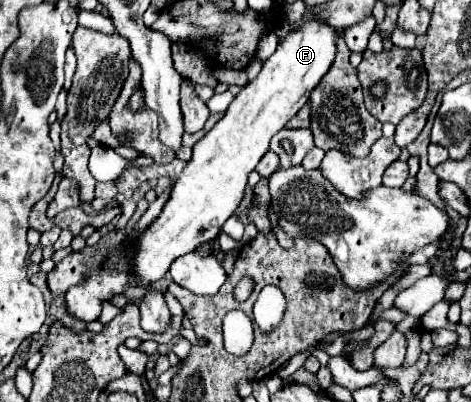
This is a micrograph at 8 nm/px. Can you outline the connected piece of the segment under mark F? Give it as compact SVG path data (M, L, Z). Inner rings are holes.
M311 17L299 29L293 29L279 41L277 51L263 61L257 79L241 89L241 93L231 101L223 119L217 121L215 127L193 147L191 161L173 183L169 203L165 203L165 209L149 231L137 237L137 255L133 261L135 277L125 273L107 275L97 269L87 275L83 285L75 285L67 291L67 309L77 319L95 321L101 313L101 303L109 301L115 293L123 293L125 285L147 285L163 279L177 257L195 251L197 245L219 235L223 223L235 213L243 199L247 175L269 151L271 137L283 129L293 115L297 115L297 111L309 101L311 91L331 69L339 37L341 29L331 27L321 17Z

